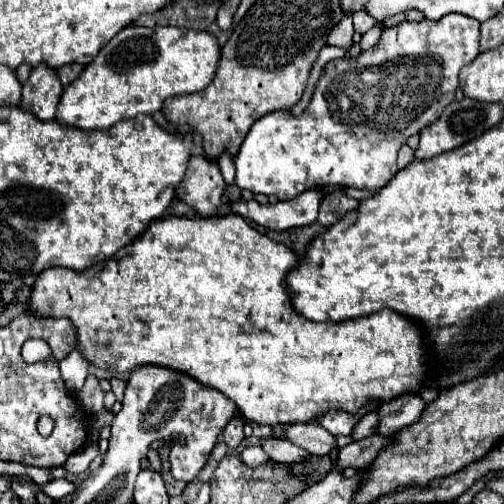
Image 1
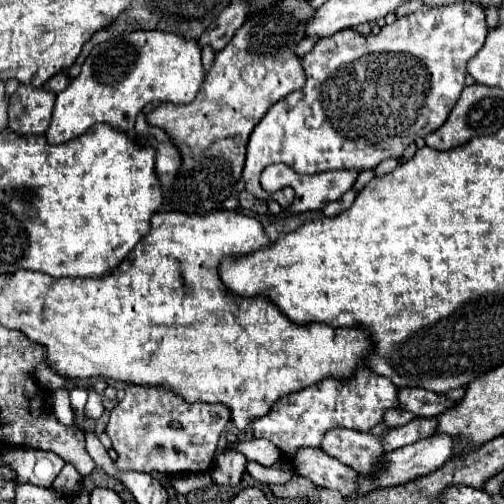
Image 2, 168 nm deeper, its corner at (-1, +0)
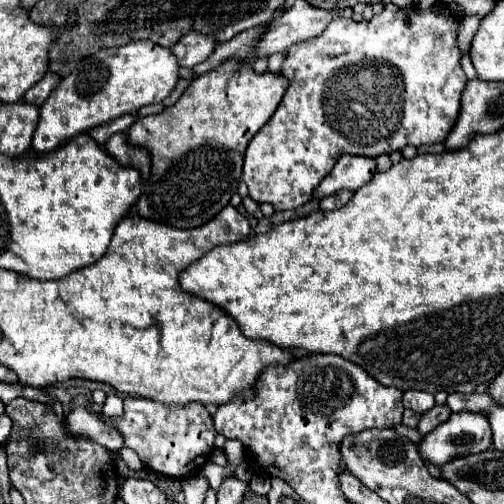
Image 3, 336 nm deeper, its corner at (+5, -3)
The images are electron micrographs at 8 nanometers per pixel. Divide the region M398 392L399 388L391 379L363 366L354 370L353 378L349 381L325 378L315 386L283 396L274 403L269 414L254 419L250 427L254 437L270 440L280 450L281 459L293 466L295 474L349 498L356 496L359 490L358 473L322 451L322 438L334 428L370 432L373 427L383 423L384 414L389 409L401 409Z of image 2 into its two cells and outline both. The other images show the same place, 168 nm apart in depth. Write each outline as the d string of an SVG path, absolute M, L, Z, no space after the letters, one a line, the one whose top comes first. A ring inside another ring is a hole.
M366 366L354 370L349 381L325 378L315 386L283 396L272 406L269 414L254 419L250 424L256 438L270 440L278 450L281 459L291 464L293 456L301 448L321 448L321 441L327 431L334 428L355 429L370 432L383 423L389 409L401 409L398 399L399 388L384 376L377 375Z
M301 448L291 462L295 474L307 477L319 487L337 491L344 498L356 496L359 476L351 467L327 455L321 448Z

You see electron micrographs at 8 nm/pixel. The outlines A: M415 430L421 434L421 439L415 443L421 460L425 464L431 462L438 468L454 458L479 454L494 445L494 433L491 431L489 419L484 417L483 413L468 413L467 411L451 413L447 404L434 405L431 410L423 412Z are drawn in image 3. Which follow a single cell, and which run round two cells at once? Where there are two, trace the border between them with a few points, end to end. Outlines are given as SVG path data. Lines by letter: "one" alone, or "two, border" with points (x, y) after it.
A: two, border (451, 413), (445, 421), (421, 437)

